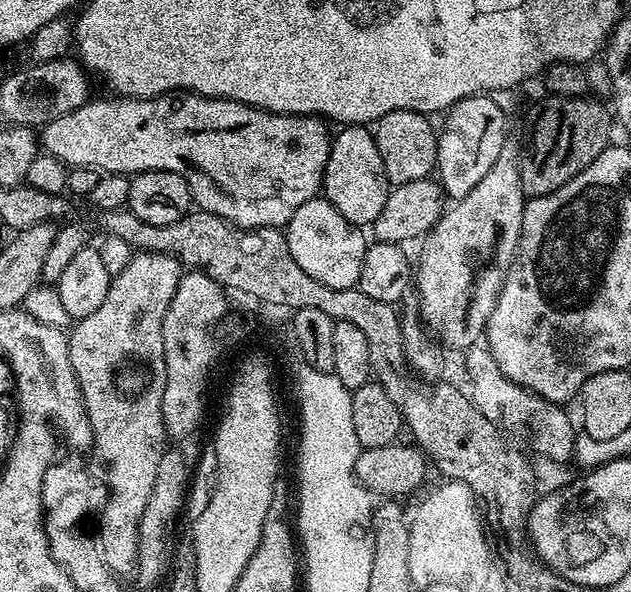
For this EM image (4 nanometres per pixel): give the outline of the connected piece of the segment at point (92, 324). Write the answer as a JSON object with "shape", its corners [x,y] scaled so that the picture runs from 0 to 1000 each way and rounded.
{"shape":[[[238,422],[212,427],[200,451],[176,470],[163,514],[157,514],[157,520],[151,520],[144,534],[120,539],[119,549],[108,559],[113,622],[119,622],[138,709],[147,731],[144,767],[160,779],[158,799],[166,819],[173,823],[173,838],[157,870],[160,890],[151,895],[151,902],[157,910],[160,944],[185,973],[209,971],[220,954],[220,878],[227,872],[227,858],[233,858],[239,824],[246,821],[246,796],[252,792],[252,777],[265,758],[265,735],[258,716],[258,534],[265,534],[271,500],[277,500],[277,486],[288,461],[285,441],[273,429]]]}

